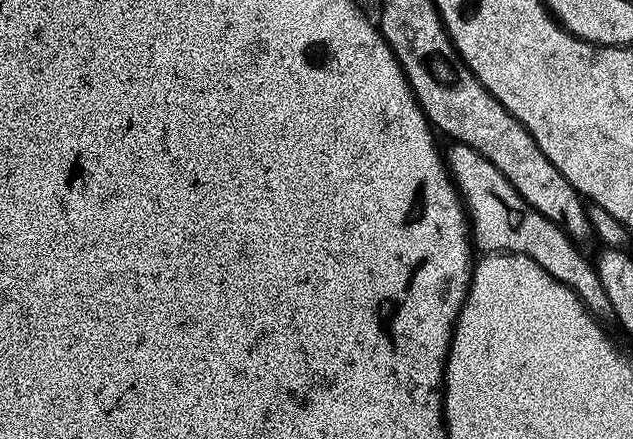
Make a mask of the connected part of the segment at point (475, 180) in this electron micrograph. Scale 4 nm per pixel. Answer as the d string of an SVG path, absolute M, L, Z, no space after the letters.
M456 143L448 147L449 176L465 203L472 244L480 252L482 249L485 253L496 255L520 255L533 261L556 281L564 283L602 326L612 326L617 320L615 307L611 307L611 299L607 299L607 291L603 291L603 283L599 283L596 264L590 258L589 261L585 258L588 256L574 245L569 234L551 219L539 215L539 211L535 211L535 207L531 207L527 199L523 199L523 195L511 187L511 183L507 183L503 171L479 155L479 151Z

